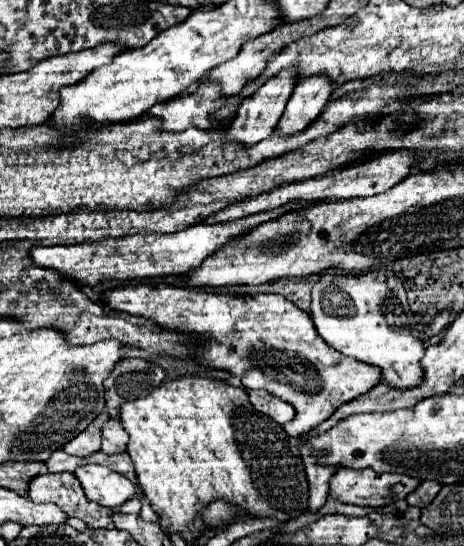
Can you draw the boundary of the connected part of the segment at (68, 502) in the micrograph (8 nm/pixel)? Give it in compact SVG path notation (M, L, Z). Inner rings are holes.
M71 472L61 474L39 474L31 478L27 496L33 502L53 502L67 516L81 518L89 524L89 528L113 528L111 524L111 508L103 508L83 494L79 480Z

